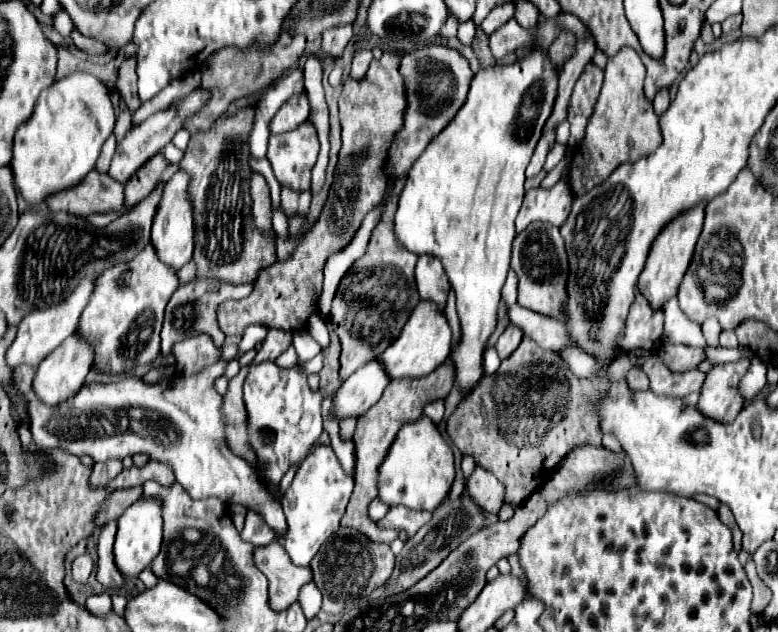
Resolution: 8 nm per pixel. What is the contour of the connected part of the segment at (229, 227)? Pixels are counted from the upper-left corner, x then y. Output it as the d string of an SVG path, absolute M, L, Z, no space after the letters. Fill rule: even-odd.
M242 104L234 114L220 114L210 130L190 138L180 162L180 168L190 176L188 200L194 210L196 248L192 260L196 262L196 278L246 284L256 280L262 268L276 262L276 246L250 222L252 198L246 190L250 190L252 168L246 138L252 132L254 116L254 104Z

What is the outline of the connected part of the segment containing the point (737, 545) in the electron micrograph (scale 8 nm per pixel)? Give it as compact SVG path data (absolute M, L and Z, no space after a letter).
M722 504L722 506L718 508L718 516L720 516L720 520L730 528L730 532L732 532L732 536L734 536L734 550L740 552L740 548L742 548L742 532L740 532L740 528L738 528L738 524L736 524L730 508L726 508L726 506Z

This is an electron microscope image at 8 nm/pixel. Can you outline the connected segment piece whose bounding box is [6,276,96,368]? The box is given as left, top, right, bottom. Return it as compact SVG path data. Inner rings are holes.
M90 276L90 280L82 280L82 284L78 284L78 288L60 304L52 306L52 308L44 308L44 310L34 310L30 312L30 316L26 316L20 326L18 326L18 334L16 340L12 342L12 346L6 352L6 364L10 368L16 368L20 364L28 364L28 366L38 366L54 348L58 348L68 336L74 334L74 328L78 324L78 316L82 314L82 308L86 306L86 300L90 298L92 286L94 286L94 278Z

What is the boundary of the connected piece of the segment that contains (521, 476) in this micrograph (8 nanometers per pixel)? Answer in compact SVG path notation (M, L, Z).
M524 336L522 344L502 360L500 368L492 376L484 376L456 406L446 422L446 432L450 440L460 448L462 454L474 456L474 460L482 460L482 468L488 470L504 484L506 488L506 504L516 508L530 494L540 488L540 470L542 484L554 474L554 468L574 450L584 444L592 444L602 448L602 432L598 428L598 420L590 404L590 396L598 396L602 388L606 388L608 380L582 380L574 376L566 362L562 362L554 352L542 350L534 340Z

